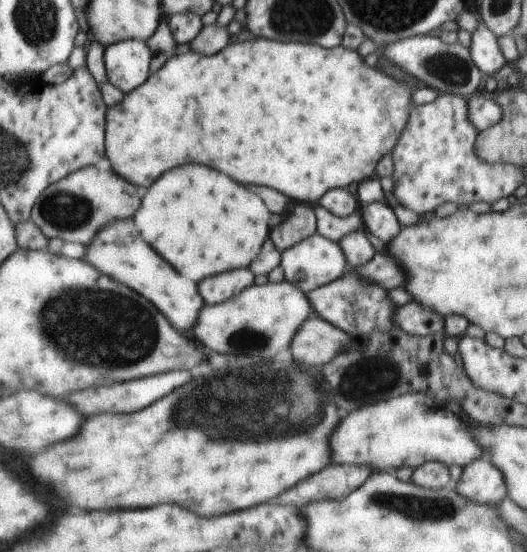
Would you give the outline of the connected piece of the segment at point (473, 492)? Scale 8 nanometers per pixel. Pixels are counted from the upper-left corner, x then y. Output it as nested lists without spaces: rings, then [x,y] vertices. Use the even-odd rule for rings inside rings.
[[[484,456],[464,465],[458,481],[450,486],[466,501],[478,502],[480,505],[494,506],[506,498],[504,474]]]

